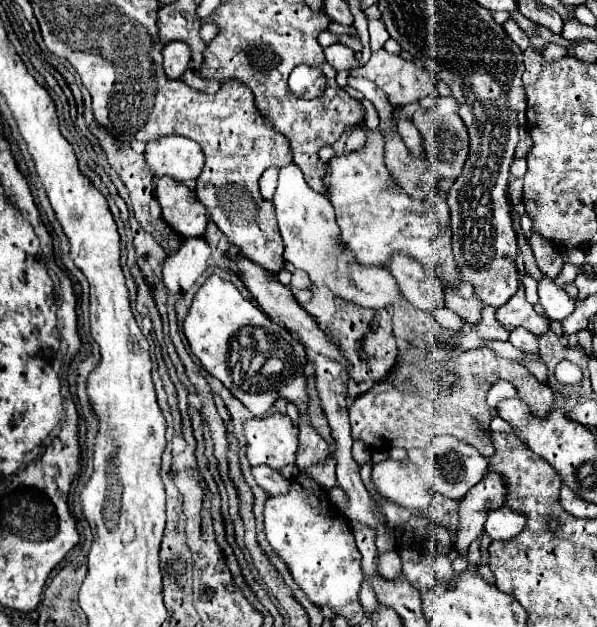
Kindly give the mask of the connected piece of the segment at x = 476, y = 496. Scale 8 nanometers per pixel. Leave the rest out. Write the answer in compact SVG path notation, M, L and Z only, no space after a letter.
M486 475L478 485L474 485L460 501L460 525L456 531L454 549L460 557L468 557L468 545L482 533L482 523L486 521L486 511L500 509L504 499L504 483L498 475Z

